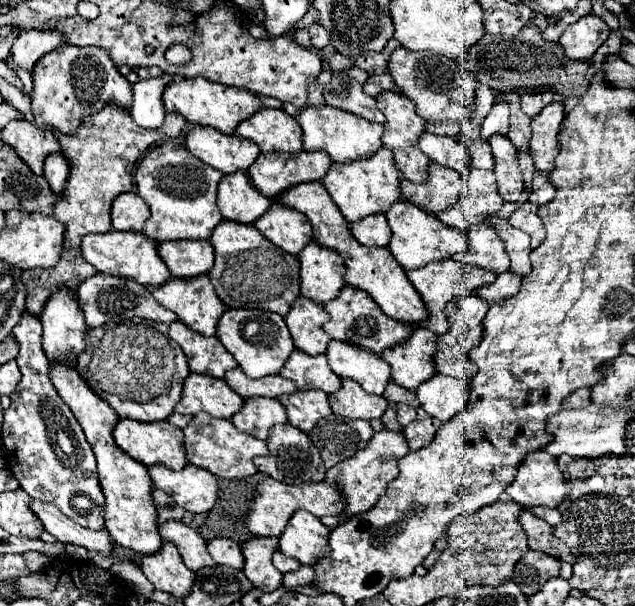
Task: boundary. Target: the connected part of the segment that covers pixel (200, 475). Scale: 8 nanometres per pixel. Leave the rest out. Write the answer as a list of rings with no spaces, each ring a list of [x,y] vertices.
[[[150,466],[150,478],[154,486],[170,494],[184,510],[194,514],[206,514],[218,500],[218,480],[212,472],[196,466],[186,466],[180,472],[166,466]]]

